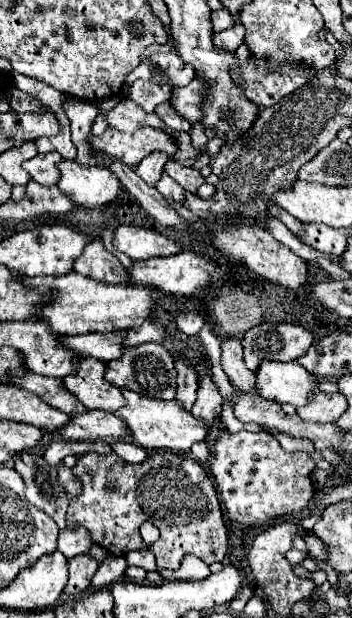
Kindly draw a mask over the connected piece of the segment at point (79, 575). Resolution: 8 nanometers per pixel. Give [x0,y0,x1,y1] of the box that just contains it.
[63,554,99,596]

